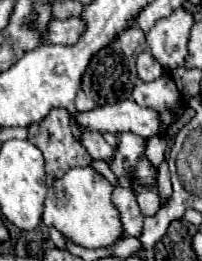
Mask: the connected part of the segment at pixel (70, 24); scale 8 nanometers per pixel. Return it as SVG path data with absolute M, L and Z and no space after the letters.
M81 18L53 20L49 24L49 32L47 32L45 40L47 40L47 44L71 46L73 42L79 42L83 32L85 32L85 22L81 22Z

